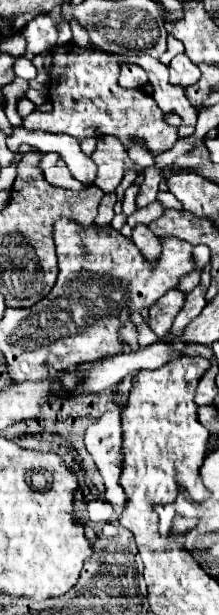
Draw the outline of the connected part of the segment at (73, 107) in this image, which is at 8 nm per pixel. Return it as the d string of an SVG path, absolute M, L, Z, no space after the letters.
M74 44L56 46L52 50L52 64L48 74L48 96L54 108L47 113L34 111L23 118L25 128L56 134L62 132L78 140L86 136L114 134L124 146L128 146L128 136L138 136L154 154L170 150L178 140L178 128L164 122L162 110L158 110L158 104L148 92L142 88L122 88L118 84L120 64L114 56L84 50Z

